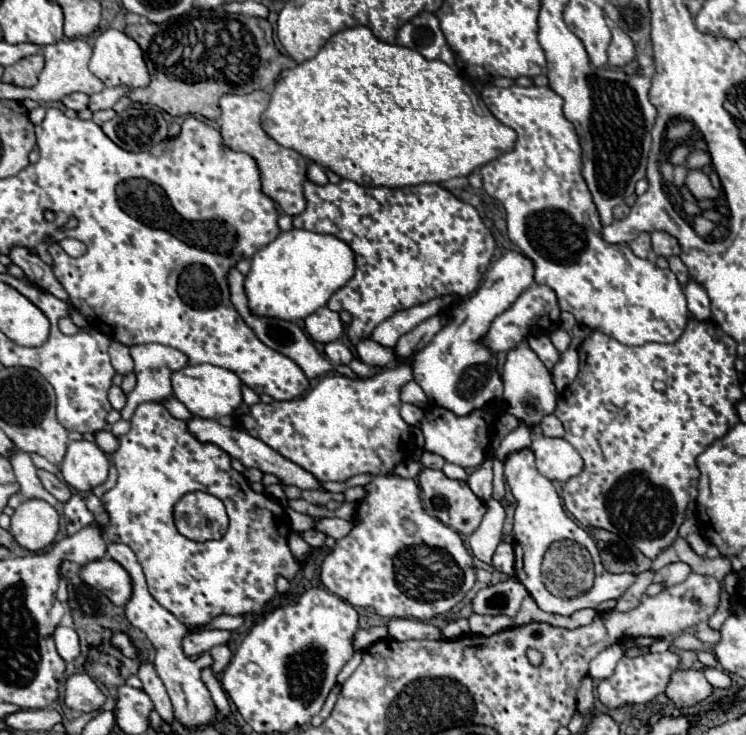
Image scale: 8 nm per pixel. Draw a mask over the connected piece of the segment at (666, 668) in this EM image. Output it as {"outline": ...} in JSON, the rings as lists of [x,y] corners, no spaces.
{"outline":[[[670,650],[664,654],[646,654],[646,656],[638,656],[638,658],[622,658],[616,666],[616,672],[610,678],[600,680],[598,698],[608,708],[616,708],[622,704],[646,704],[652,698],[656,698],[660,692],[664,692],[668,678],[676,670],[676,666],[678,666],[678,656],[672,654]]]}

